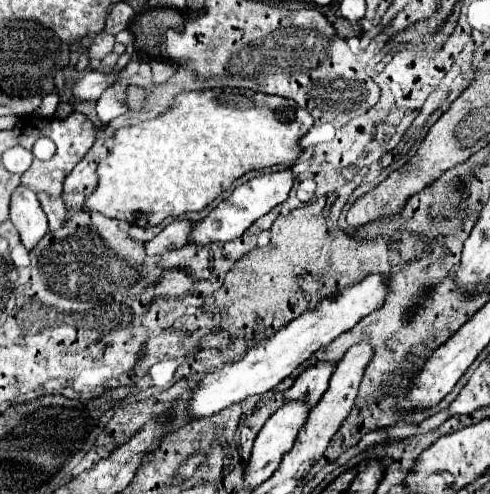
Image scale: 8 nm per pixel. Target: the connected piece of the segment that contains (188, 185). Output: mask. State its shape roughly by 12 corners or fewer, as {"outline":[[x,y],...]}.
{"outline":[[181,92],[115,130],[83,212],[141,228],[291,164],[313,116]]}

